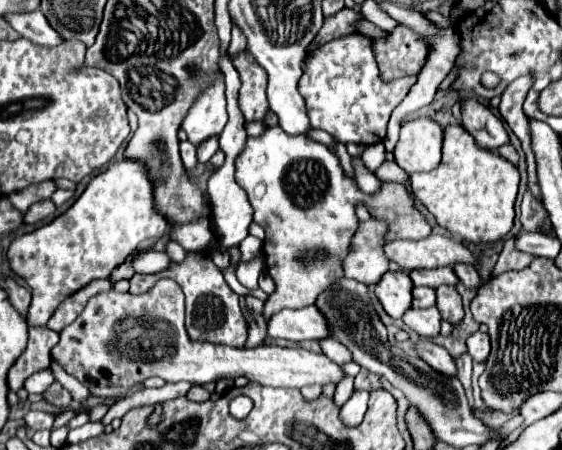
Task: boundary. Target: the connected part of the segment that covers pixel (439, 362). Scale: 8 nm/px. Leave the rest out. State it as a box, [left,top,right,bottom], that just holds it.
[418,341,458,375]

